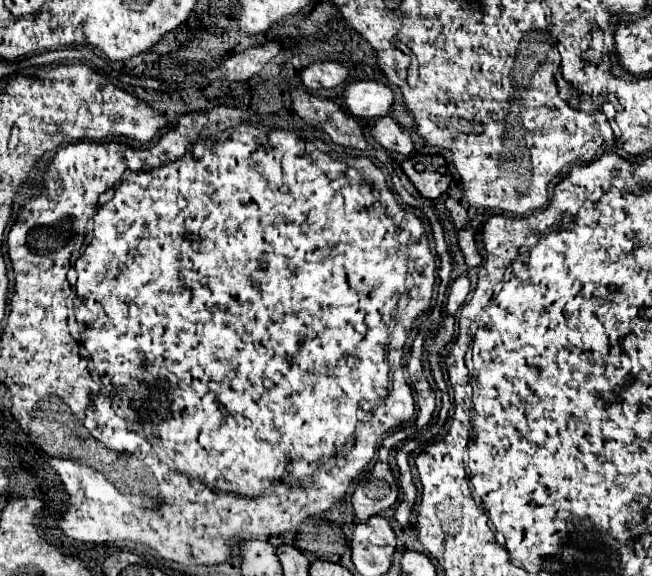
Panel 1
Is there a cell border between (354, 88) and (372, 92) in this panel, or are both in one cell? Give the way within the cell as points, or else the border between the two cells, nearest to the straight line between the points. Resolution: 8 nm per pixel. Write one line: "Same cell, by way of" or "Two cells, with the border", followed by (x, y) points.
Same cell, by way of (371, 89)

